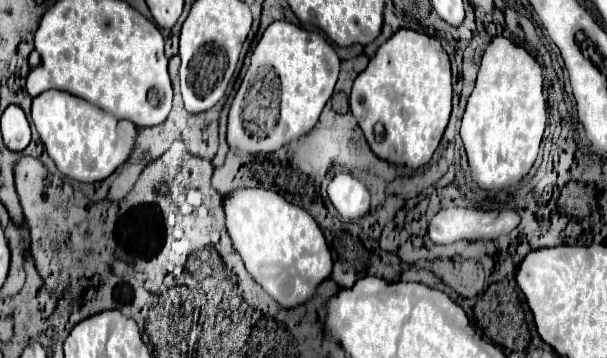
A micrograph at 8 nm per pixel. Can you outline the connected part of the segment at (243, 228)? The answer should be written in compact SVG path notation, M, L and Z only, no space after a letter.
M241 188L223 198L225 228L247 272L281 306L293 308L309 300L319 282L329 278L331 254L311 214L273 190Z

